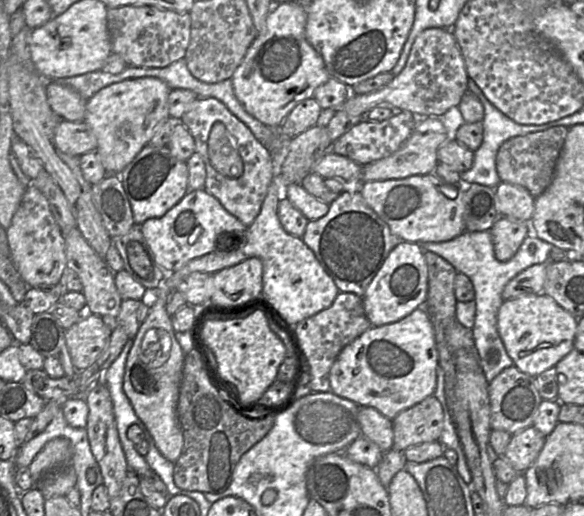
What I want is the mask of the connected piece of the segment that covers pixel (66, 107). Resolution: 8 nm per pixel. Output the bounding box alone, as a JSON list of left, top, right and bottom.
[47,82,87,122]

